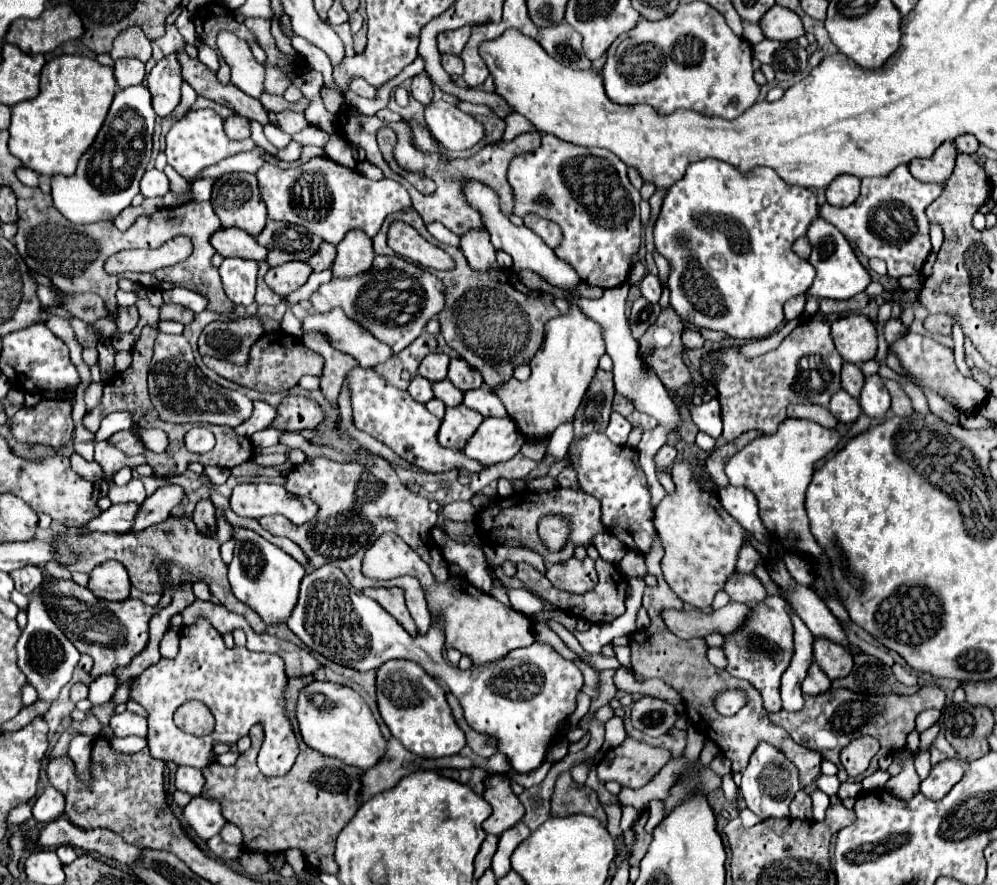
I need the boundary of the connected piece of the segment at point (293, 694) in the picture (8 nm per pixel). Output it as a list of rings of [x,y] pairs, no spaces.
[[[307,676],[307,678],[291,678],[289,680],[289,702],[291,702],[291,724],[293,724],[293,728],[295,728],[295,732],[297,732],[297,718],[295,718],[295,706],[297,706],[297,696],[299,696],[299,692],[301,692],[301,688],[303,686],[307,686],[307,684],[311,684],[313,682],[313,676]]]

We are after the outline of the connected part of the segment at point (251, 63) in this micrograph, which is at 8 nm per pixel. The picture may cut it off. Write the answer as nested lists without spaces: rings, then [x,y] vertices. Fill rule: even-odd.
[[[229,31],[219,32],[216,45],[220,56],[231,66],[231,82],[247,96],[259,98],[263,92],[265,68],[249,52],[249,46]]]

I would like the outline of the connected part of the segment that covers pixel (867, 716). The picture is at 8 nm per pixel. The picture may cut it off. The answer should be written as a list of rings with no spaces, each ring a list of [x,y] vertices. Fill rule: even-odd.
[[[923,686],[911,696],[897,696],[897,694],[877,696],[877,702],[873,702],[867,696],[861,696],[857,692],[845,690],[845,688],[833,688],[819,696],[805,696],[803,710],[799,710],[799,712],[781,710],[775,714],[769,714],[769,720],[773,724],[785,728],[791,734],[791,738],[797,740],[797,744],[817,750],[825,760],[831,760],[839,768],[837,776],[841,782],[861,782],[865,776],[869,776],[877,770],[877,760],[881,756],[893,756],[893,754],[905,750],[907,734],[915,730],[915,718],[919,712],[923,712],[927,708],[941,710],[943,706],[945,706],[945,692],[937,686]],[[861,734],[871,734],[871,736],[879,738],[881,750],[877,752],[877,756],[873,756],[869,768],[861,776],[851,778],[851,776],[847,776],[847,772],[843,770],[843,766],[839,762],[839,752],[843,746],[847,746],[853,738],[857,738]]]

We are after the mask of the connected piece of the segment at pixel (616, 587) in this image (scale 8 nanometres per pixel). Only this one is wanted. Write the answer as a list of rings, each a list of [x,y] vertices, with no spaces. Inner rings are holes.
[[[601,558],[597,560],[597,572],[599,572],[599,584],[585,592],[585,594],[571,594],[571,592],[563,592],[559,588],[555,588],[545,576],[541,576],[535,568],[531,568],[529,564],[517,564],[517,578],[527,586],[531,588],[535,594],[543,596],[547,602],[551,602],[555,608],[567,612],[567,614],[573,614],[575,618],[581,618],[581,620],[589,620],[589,622],[595,622],[595,624],[601,624],[601,622],[611,622],[615,620],[617,616],[621,616],[625,612],[625,592],[627,592],[627,580],[623,578],[623,574],[619,572],[617,566],[613,564],[607,564],[603,562]]]

